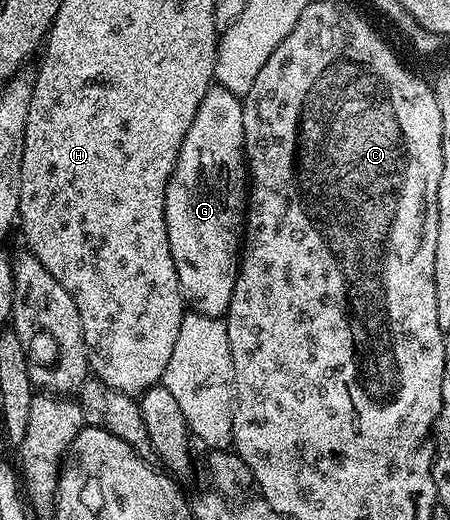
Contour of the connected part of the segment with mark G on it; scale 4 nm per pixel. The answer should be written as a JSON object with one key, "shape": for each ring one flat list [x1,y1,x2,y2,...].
{"shape":[[213,86,202,98,198,114,180,147,176,168,166,186,166,234,187,307,207,316,223,317,240,273,246,219,248,169,244,154,241,97]]}

